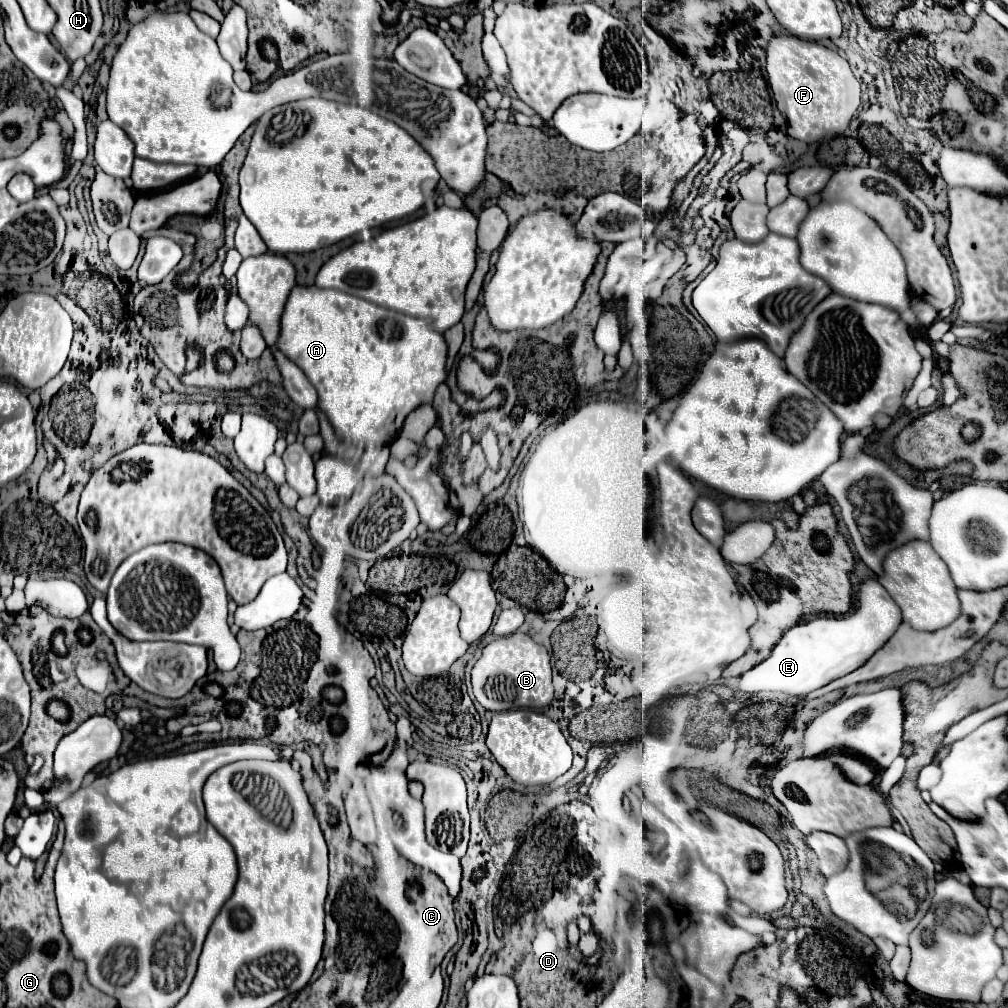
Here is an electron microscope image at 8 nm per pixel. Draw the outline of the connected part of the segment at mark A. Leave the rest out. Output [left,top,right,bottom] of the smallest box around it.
[277,285,447,445]

